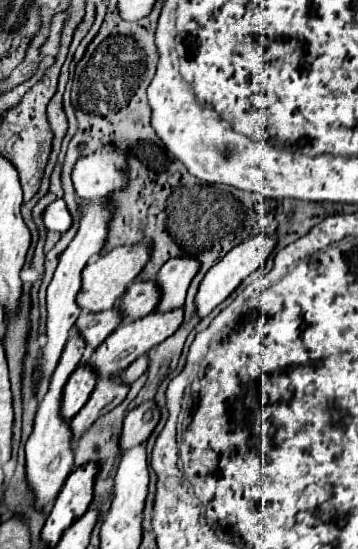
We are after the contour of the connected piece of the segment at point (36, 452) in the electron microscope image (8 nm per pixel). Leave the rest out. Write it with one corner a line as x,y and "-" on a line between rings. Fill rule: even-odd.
74,329
66,341
66,347
64,347
62,357
58,361
58,367
50,377
48,393
44,395
44,399
38,405
38,411
34,417
34,431
32,431
30,439
26,441
26,475
28,475
30,485
34,487
36,505
44,507
44,509
48,509
50,503
56,499
58,491
62,489
62,485
64,485
64,481
74,465
74,445
72,445
74,439
70,433
70,423
60,415
60,403
62,403
64,385
66,385
68,377
72,375
72,371
78,367
82,353
84,353
84,347
86,347
86,343
84,343
82,335

